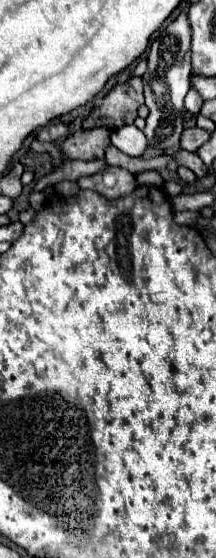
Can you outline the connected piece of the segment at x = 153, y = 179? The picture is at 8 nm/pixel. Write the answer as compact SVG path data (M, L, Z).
M147 170L147 172L137 174L137 182L139 184L147 184L147 186L163 186L163 178L155 170Z

